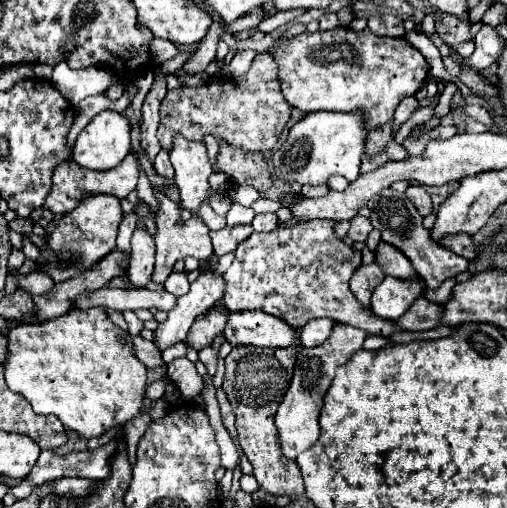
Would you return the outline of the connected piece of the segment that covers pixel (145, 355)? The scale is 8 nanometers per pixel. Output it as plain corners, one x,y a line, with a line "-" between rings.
130,336
132,344
134,344
134,356
146,366
146,368
156,368
162,362
160,350
156,348
156,344
152,344
152,340
144,340
142,336

